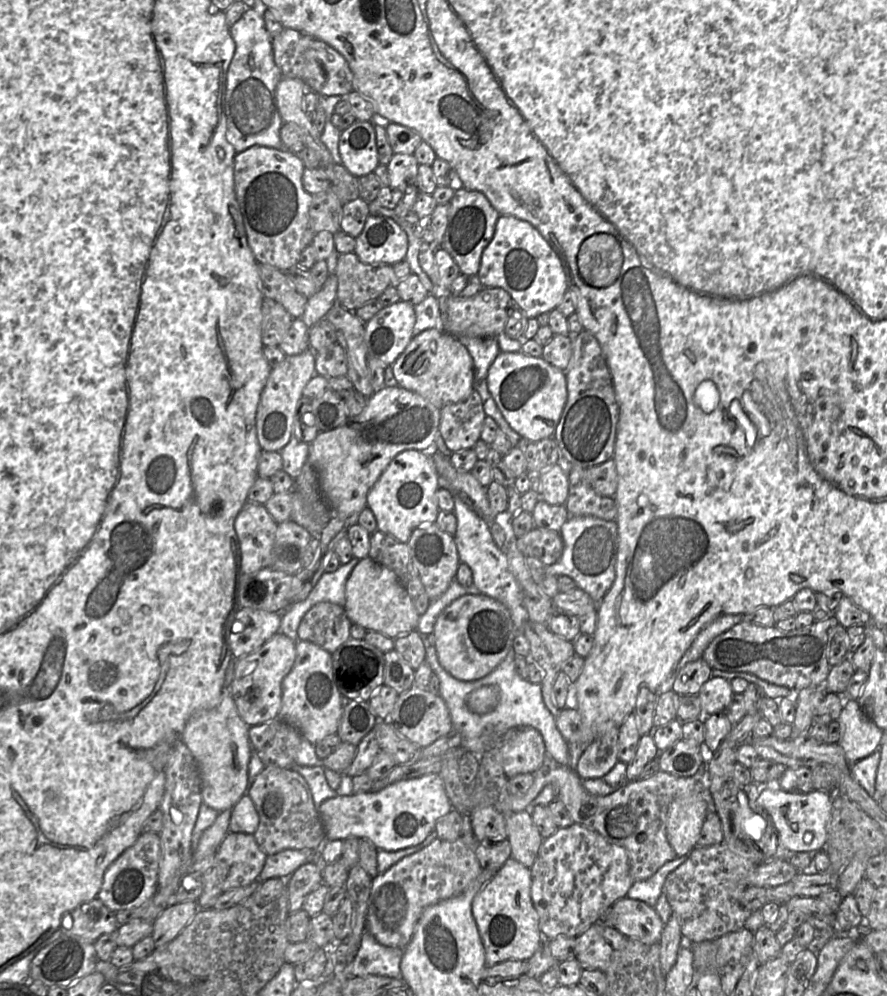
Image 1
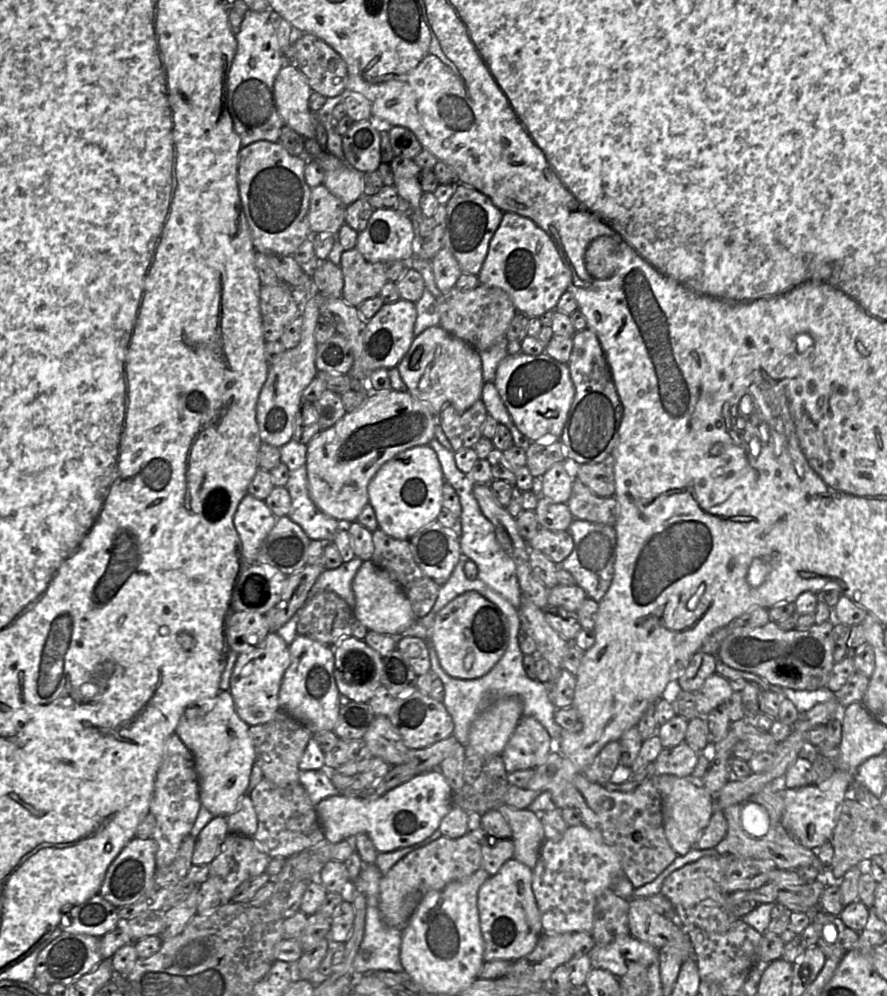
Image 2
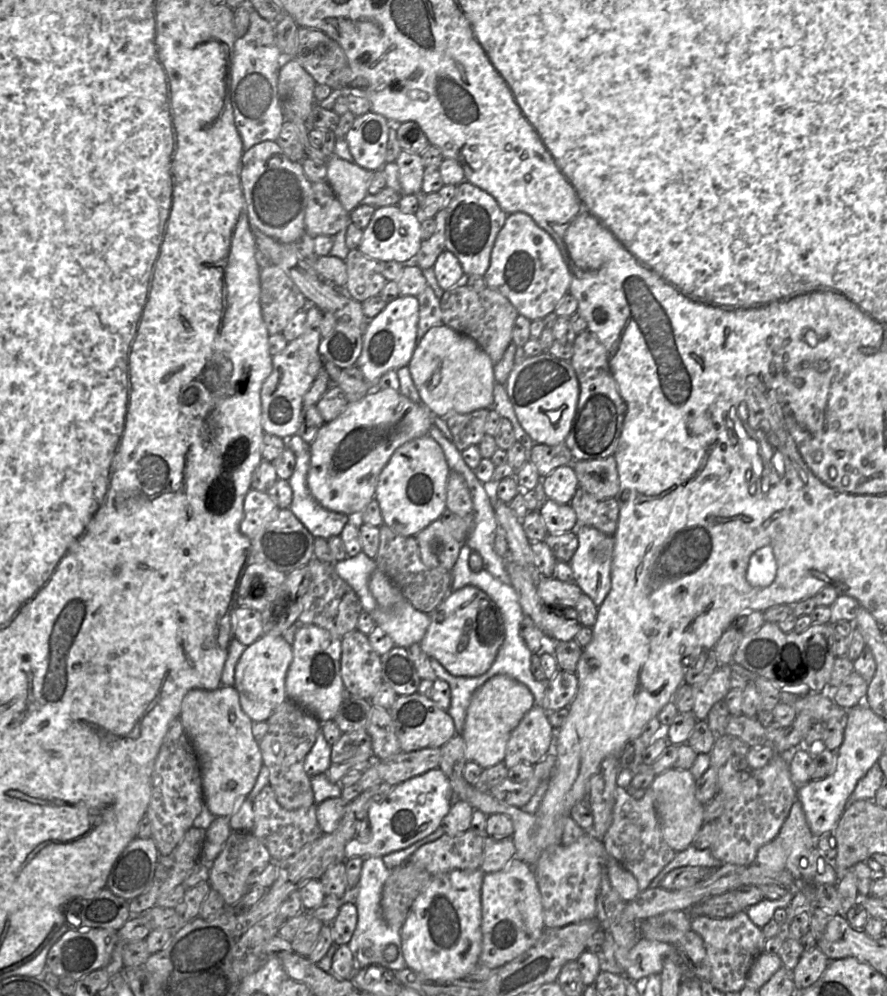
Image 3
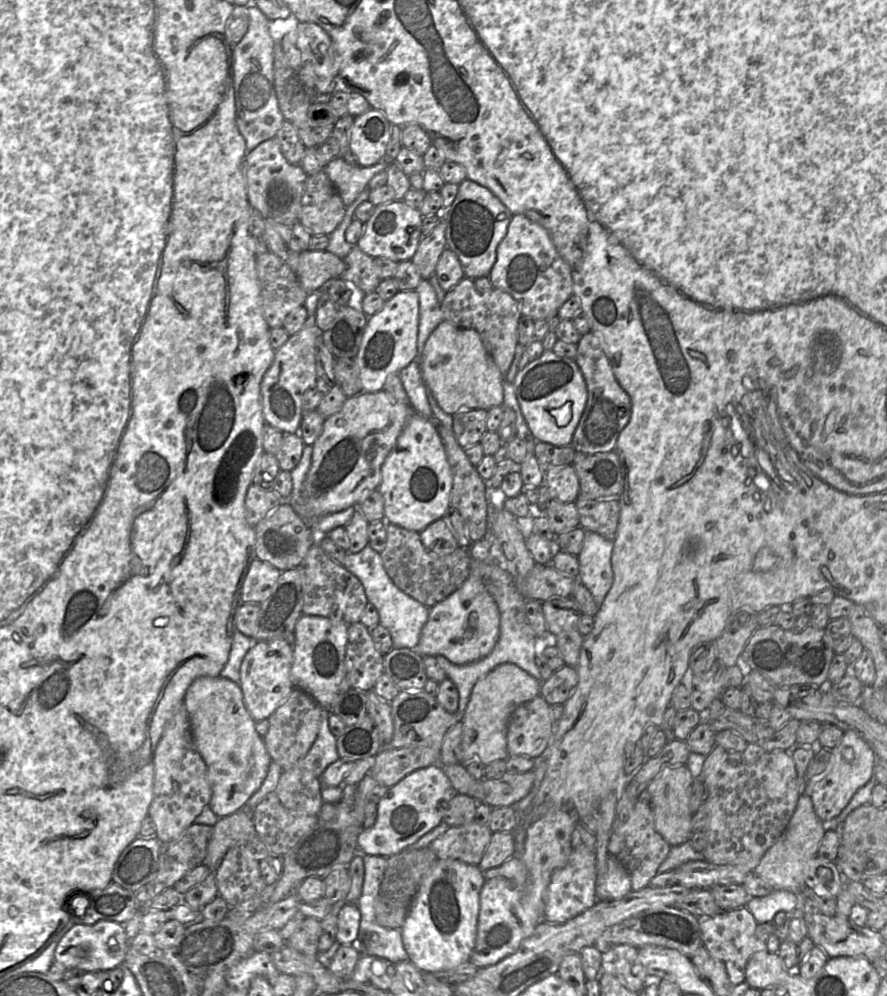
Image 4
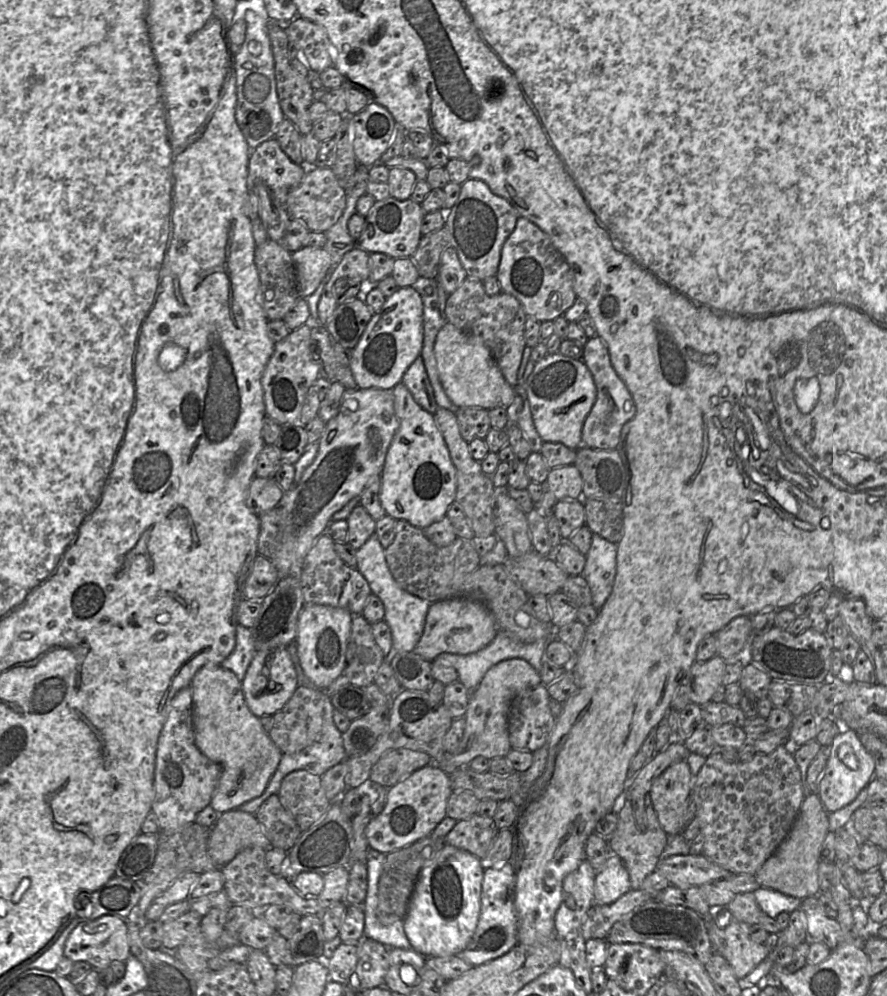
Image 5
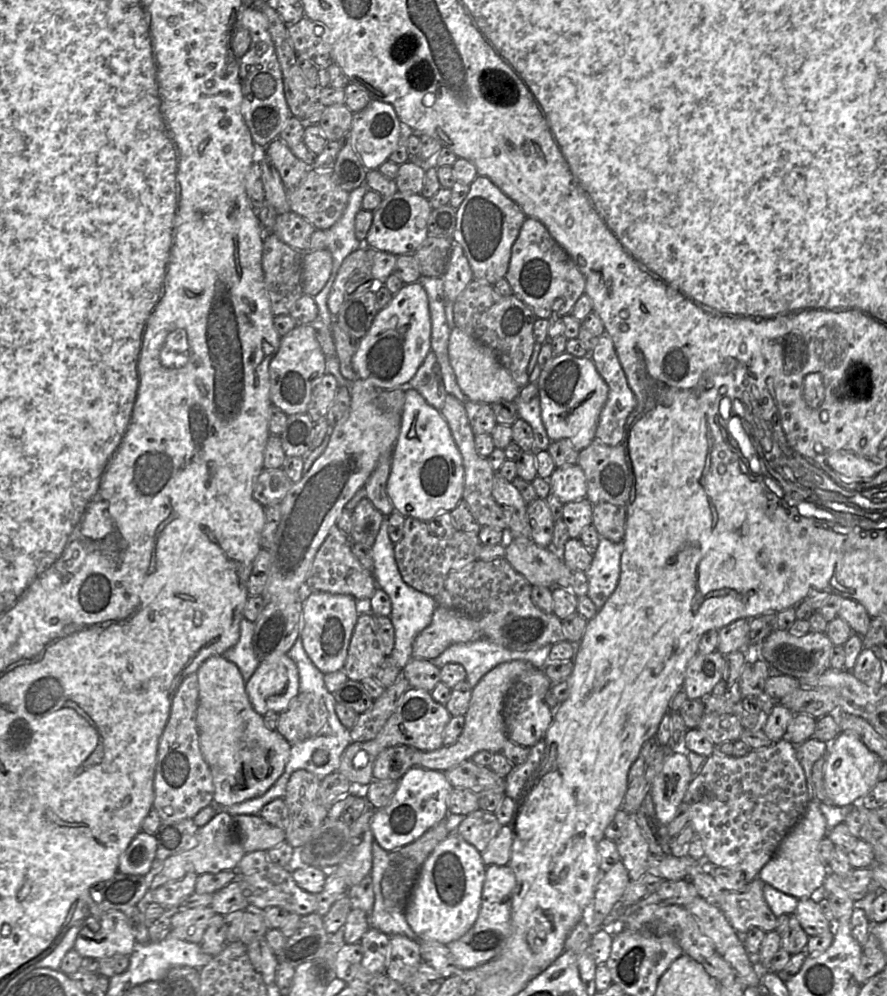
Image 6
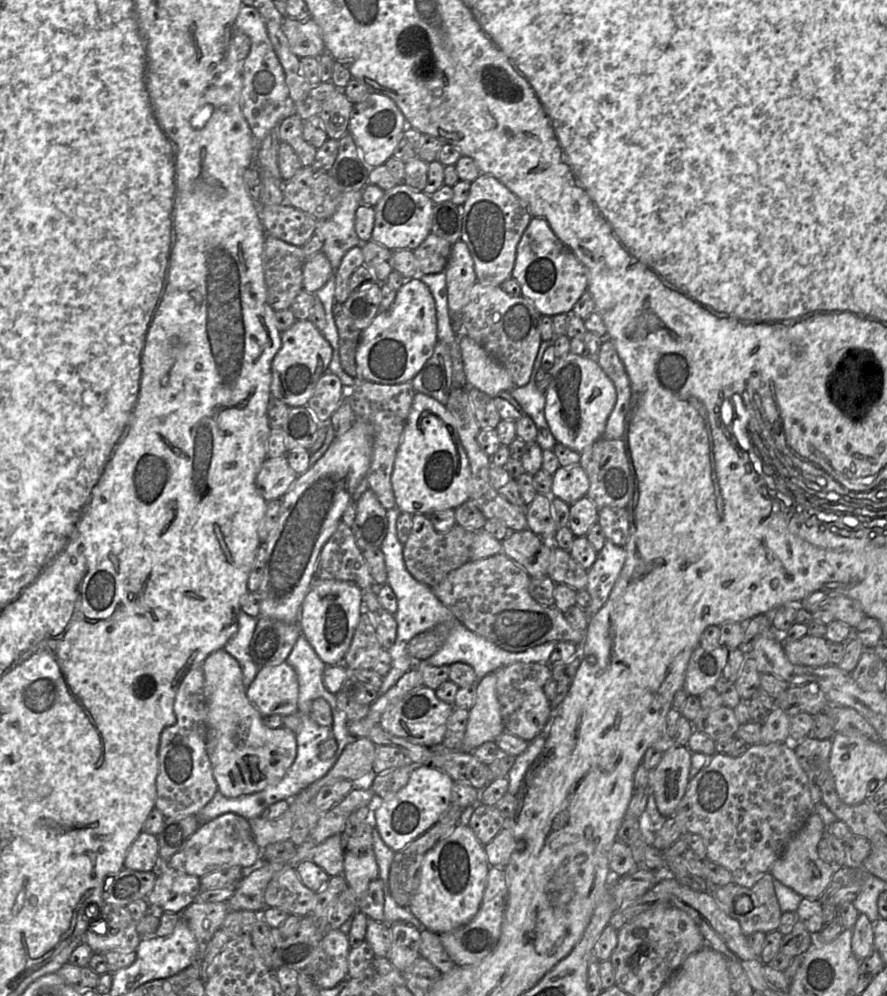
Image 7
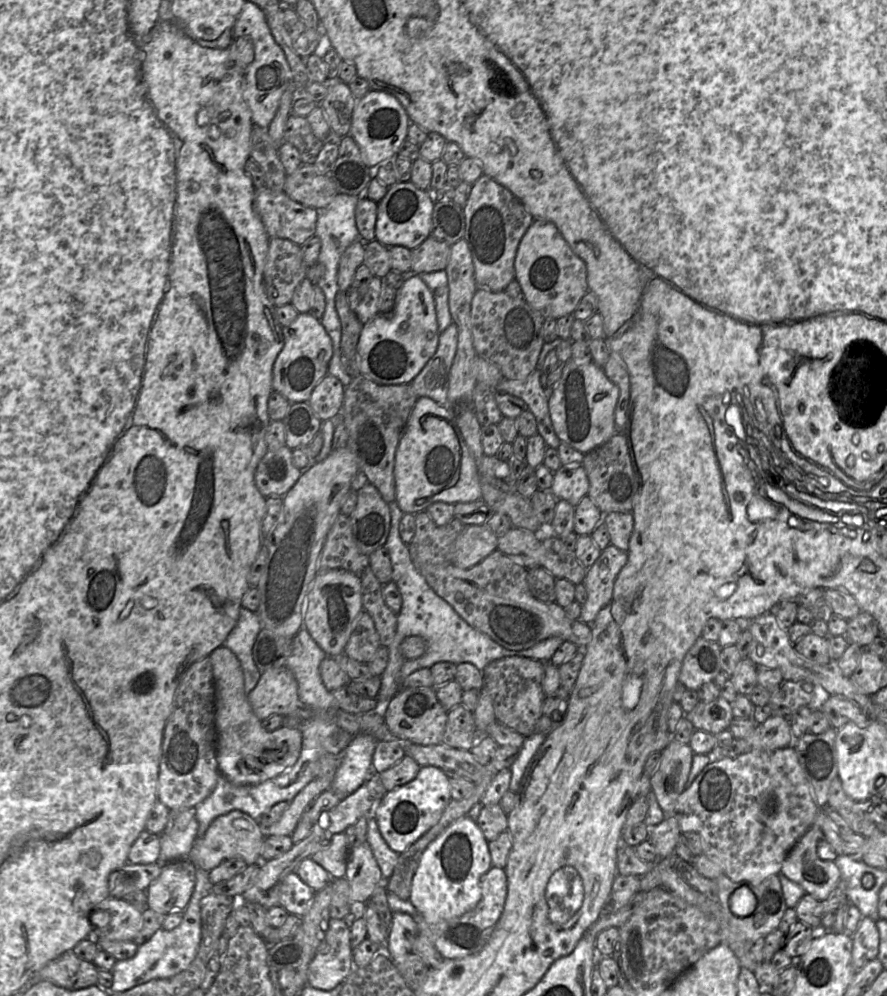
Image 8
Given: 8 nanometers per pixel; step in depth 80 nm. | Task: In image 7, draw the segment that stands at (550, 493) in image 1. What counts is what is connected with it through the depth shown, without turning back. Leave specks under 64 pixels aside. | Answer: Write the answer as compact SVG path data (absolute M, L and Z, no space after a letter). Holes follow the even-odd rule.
M581 465L560 466L552 475L551 497L556 497L568 505L585 497L589 490L589 480Z

